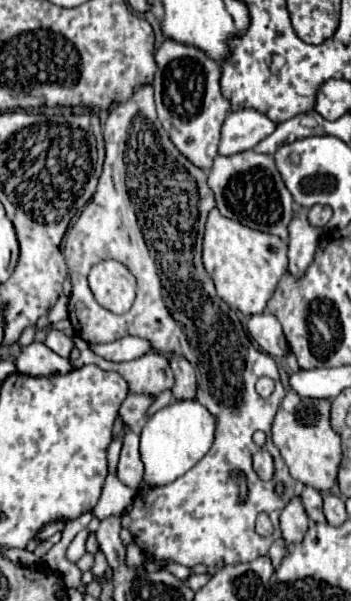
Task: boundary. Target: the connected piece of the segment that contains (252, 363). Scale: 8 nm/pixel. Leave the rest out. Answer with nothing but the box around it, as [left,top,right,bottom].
[63,86,297,576]

